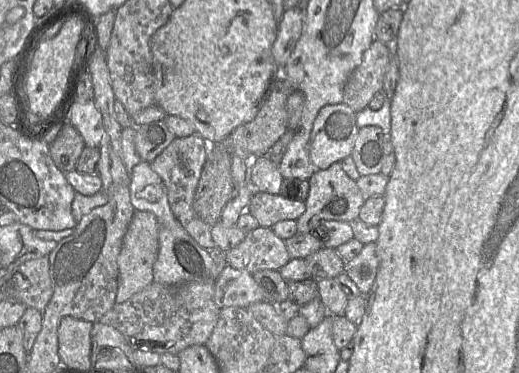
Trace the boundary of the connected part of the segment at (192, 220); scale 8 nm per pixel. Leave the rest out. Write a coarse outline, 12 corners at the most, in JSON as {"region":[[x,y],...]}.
{"region":[[175,138],[151,163],[170,208],[204,249],[222,254],[194,211],[210,144]]}

